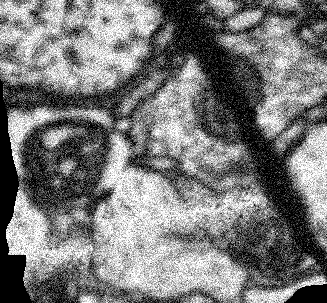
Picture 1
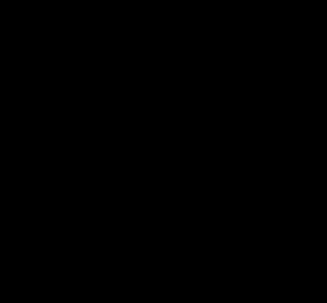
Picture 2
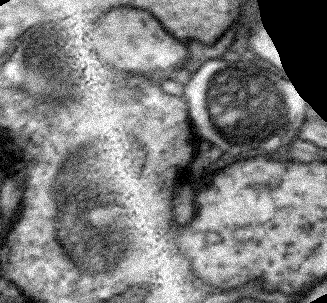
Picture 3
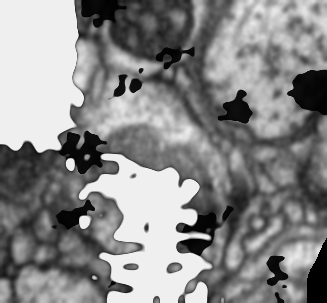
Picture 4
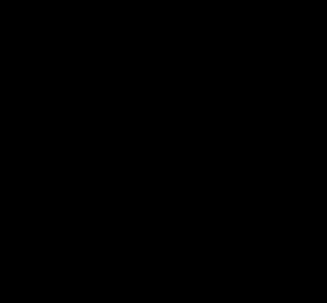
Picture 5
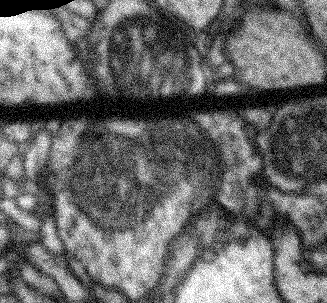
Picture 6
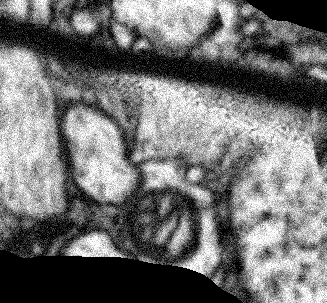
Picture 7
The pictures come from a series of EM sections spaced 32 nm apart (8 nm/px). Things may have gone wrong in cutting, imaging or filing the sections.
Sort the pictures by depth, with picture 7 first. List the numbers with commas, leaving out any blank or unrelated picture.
7, 1, 4, 6, 3

